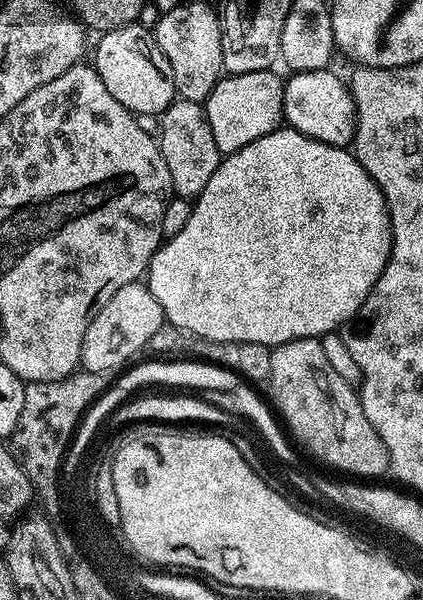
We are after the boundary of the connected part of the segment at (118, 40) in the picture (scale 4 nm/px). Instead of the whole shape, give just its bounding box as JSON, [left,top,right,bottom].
[93,23,177,115]

